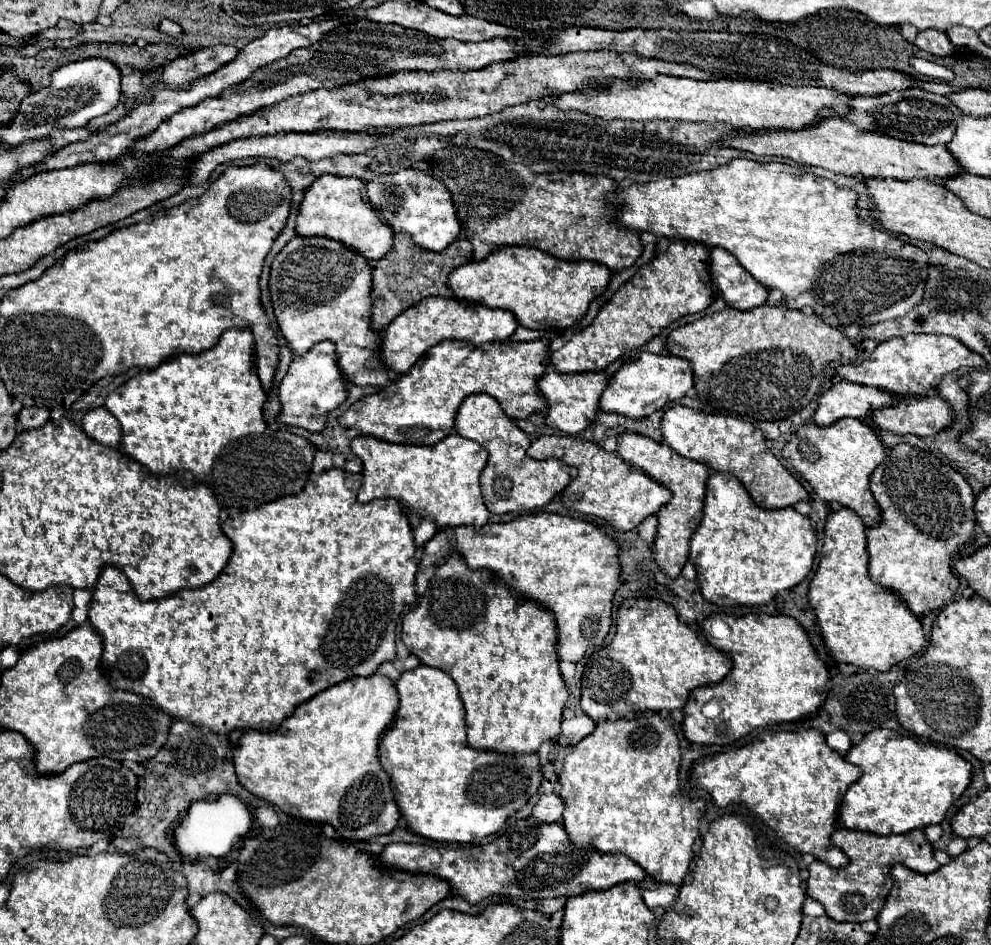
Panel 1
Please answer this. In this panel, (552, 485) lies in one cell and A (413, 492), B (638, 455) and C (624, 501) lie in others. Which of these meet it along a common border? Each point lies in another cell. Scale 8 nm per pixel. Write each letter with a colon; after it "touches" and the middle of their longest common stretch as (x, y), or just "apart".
A: touches (482, 469)
B: apart
C: touches (547, 458)

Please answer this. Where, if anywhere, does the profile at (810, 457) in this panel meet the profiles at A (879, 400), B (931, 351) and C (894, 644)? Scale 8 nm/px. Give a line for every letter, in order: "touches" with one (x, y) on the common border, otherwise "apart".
A: touches (836, 421)
B: apart
C: touches (856, 514)

